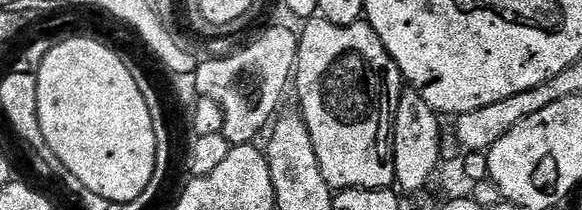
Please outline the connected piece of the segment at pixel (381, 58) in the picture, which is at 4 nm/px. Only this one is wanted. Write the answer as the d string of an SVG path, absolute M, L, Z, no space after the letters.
M313 17L299 32L300 48L296 54L294 91L300 98L299 114L310 129L312 148L318 157L322 177L333 192L383 191L396 181L392 148L392 116L402 94L402 76L398 65L382 45L378 33L367 21L354 25L334 25L323 17Z

